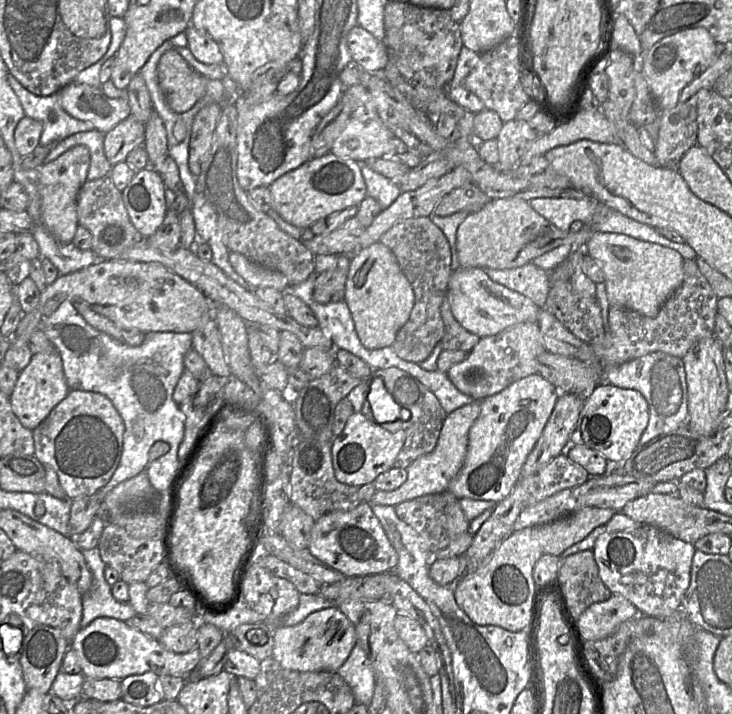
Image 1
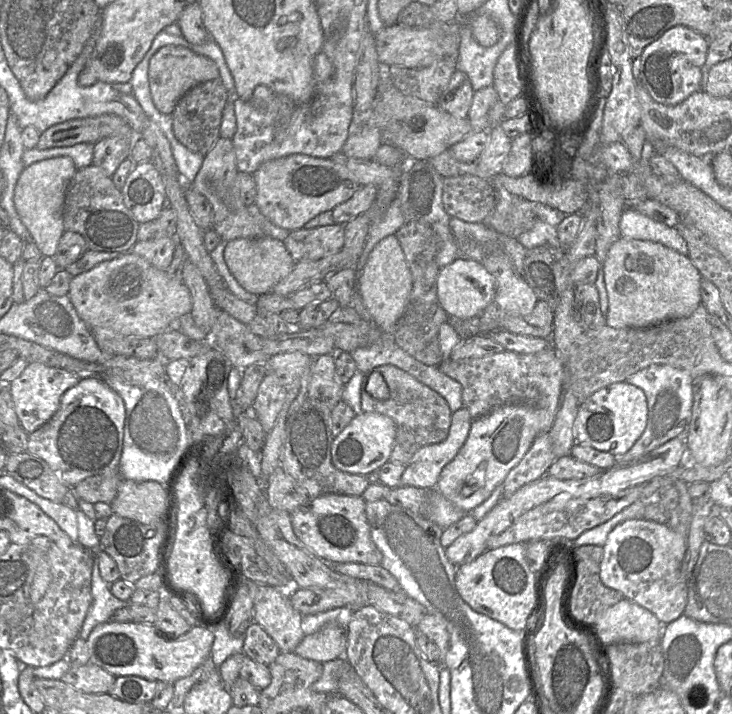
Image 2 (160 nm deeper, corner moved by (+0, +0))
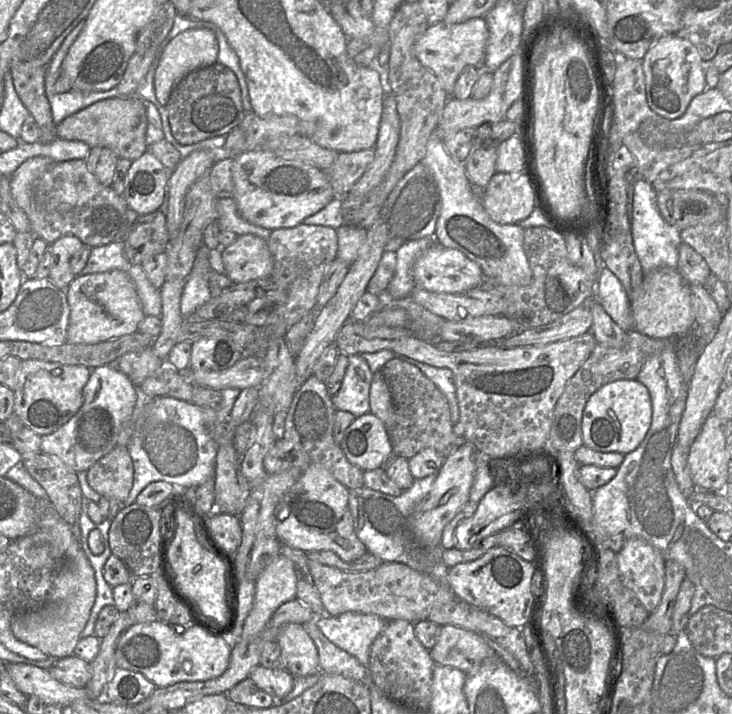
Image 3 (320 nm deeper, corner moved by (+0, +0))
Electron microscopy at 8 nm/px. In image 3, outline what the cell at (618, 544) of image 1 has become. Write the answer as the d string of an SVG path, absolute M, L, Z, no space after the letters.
M640 538L627 540L617 553L623 584L640 600L649 614L661 602L665 587L665 563L662 555Z

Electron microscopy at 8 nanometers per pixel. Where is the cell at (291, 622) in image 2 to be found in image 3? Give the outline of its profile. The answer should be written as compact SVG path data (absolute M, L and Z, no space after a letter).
M290 623L281 627L277 632L276 641L287 670L293 677L320 672L317 648L303 624Z

